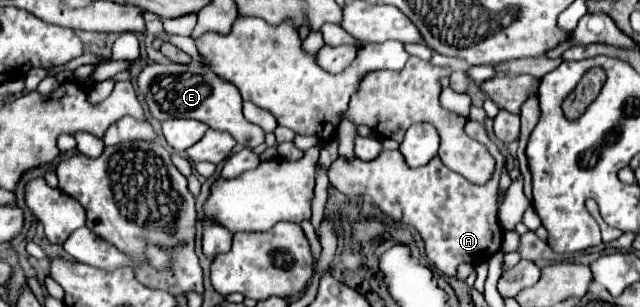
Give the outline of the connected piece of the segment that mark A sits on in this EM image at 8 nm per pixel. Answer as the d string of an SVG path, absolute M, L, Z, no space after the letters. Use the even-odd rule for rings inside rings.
M467 121L467 135L483 143L495 159L495 171L485 185L465 181L463 175L449 171L439 157L431 159L419 169L411 169L399 151L381 151L381 155L373 161L345 161L343 157L339 157L329 169L329 181L351 203L359 203L359 199L369 197L371 205L375 205L385 217L391 217L395 223L417 229L425 243L425 253L429 261L441 273L453 277L457 265L477 265L481 261L487 261L495 251L501 249L497 201L503 155L497 145L487 137L485 127L477 121Z

